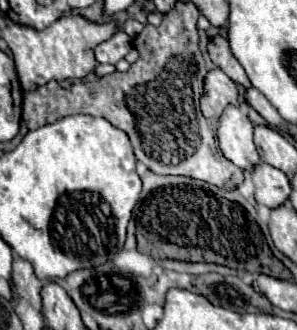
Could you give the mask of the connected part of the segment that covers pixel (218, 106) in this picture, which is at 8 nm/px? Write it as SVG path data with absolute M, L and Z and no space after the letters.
M214 68L204 78L204 96L200 100L202 114L210 122L218 122L228 104L238 104L238 96L238 86L220 68Z

